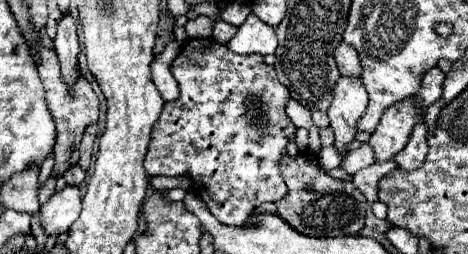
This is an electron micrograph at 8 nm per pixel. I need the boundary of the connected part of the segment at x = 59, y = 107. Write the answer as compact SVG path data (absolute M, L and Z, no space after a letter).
M36 42L34 50L36 50L38 74L40 74L40 80L46 90L46 104L48 104L48 110L50 110L56 130L58 130L58 138L56 138L56 146L54 146L54 162L56 164L54 164L52 176L46 180L44 188L40 188L40 204L44 204L54 194L54 186L56 186L54 176L62 176L70 166L74 166L78 162L78 146L80 146L82 134L84 134L86 126L98 122L100 104L98 104L98 96L94 94L90 82L84 76L80 76L76 80L76 84L64 84L64 76L60 72L60 60L58 60L54 48L46 48L46 46L42 46L42 42Z

